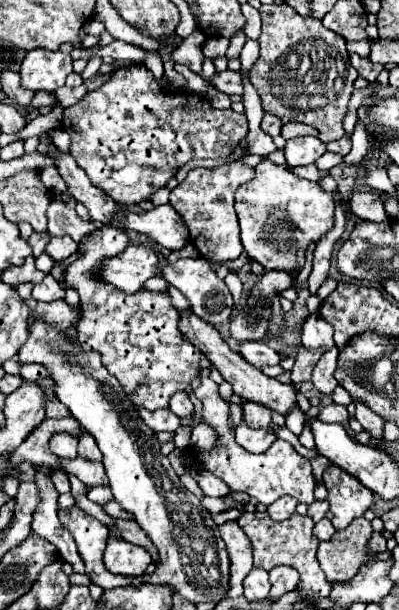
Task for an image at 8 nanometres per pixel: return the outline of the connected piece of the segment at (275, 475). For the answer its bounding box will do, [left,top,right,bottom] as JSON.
[190,379,316,507]

